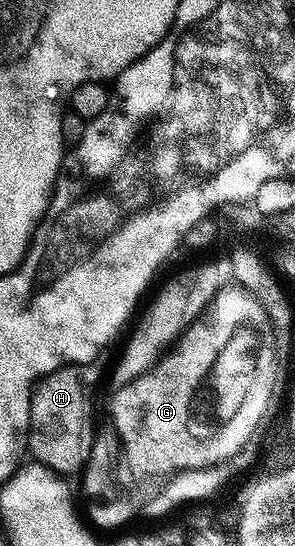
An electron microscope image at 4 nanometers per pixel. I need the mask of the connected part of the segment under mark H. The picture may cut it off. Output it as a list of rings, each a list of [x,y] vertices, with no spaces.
[[[100,364],[65,365],[34,384],[29,408],[28,452],[32,460],[58,475],[80,474],[93,454],[93,388],[101,381]]]

